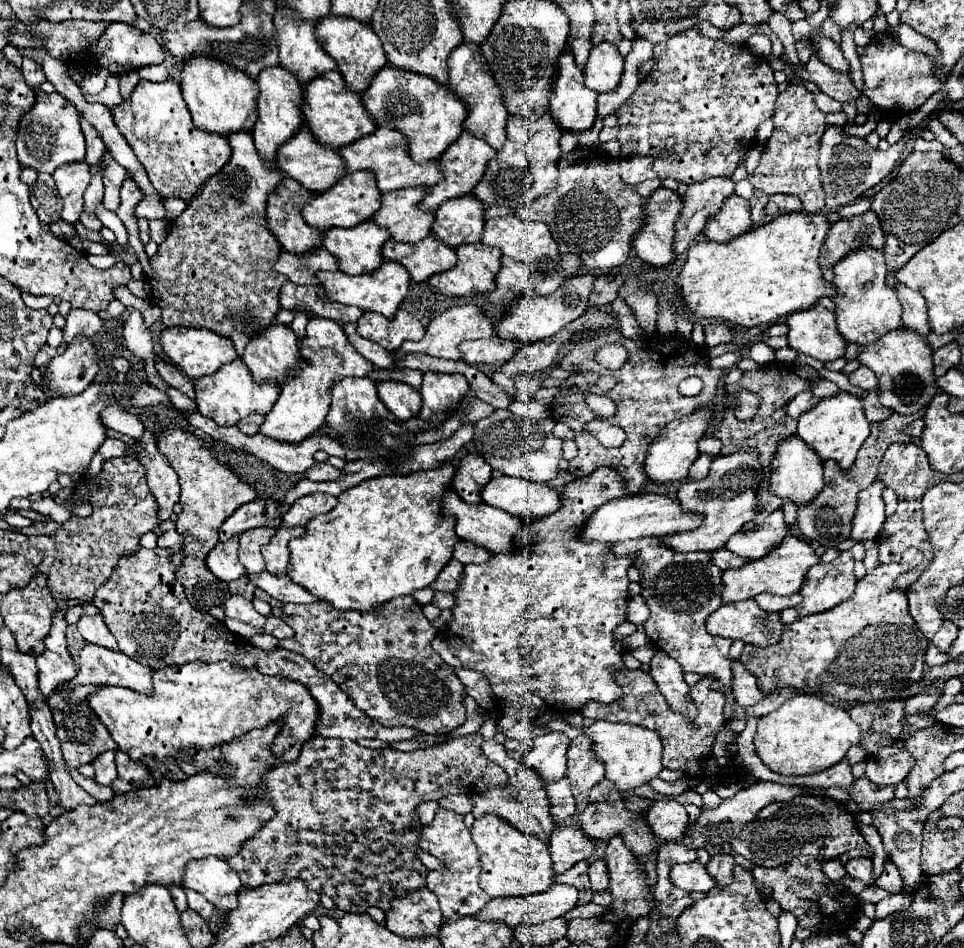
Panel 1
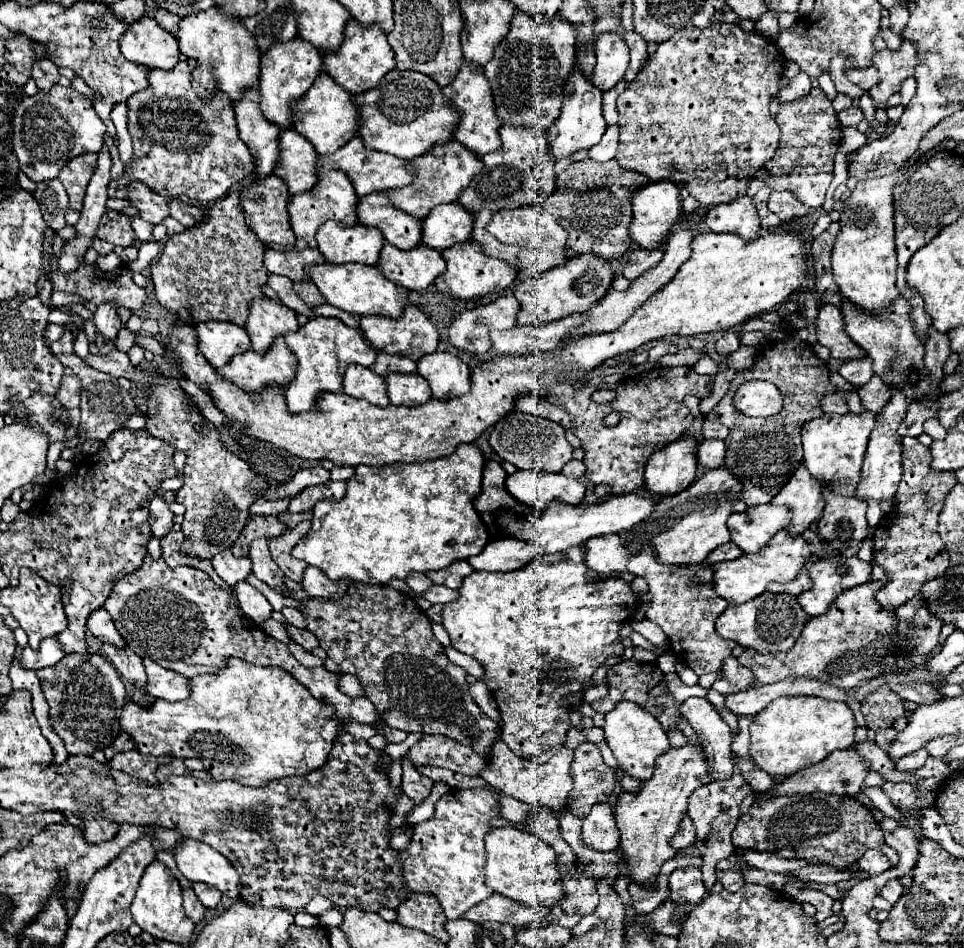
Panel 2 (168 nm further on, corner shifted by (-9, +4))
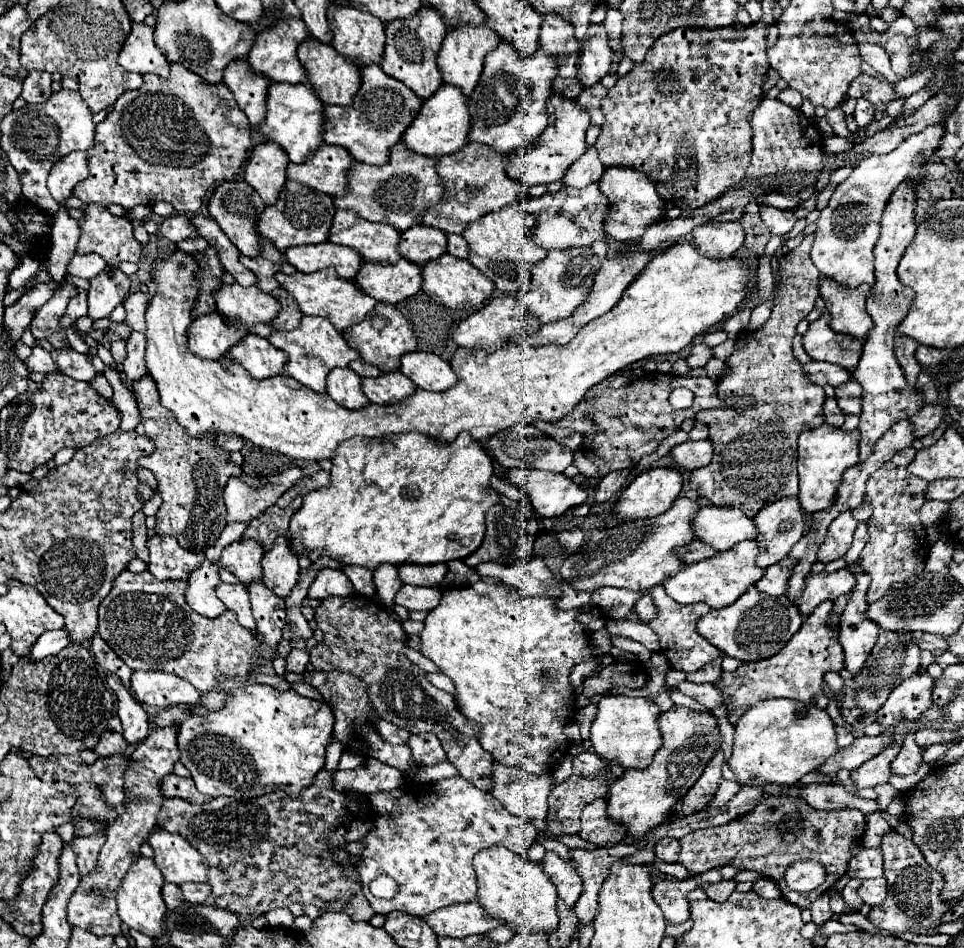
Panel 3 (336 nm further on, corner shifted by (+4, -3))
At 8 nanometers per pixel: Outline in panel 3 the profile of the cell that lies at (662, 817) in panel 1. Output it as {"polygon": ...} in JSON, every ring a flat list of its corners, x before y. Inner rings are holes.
{"polygon":[[664,837,664,839,656,841,654,853,656,853,656,857,658,857,660,861,676,863,676,861,678,861,678,857,680,857,680,841,678,841,678,839]]}

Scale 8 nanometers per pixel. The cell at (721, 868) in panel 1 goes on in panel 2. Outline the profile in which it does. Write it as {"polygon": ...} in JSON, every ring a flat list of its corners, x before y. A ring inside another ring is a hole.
{"polygon":[[719,870,717,872,717,880,723,884,723,888,725,890,729,890,729,892,737,892,743,884,745,884,745,880,743,880,743,876,739,874,739,872,729,872,729,870]]}

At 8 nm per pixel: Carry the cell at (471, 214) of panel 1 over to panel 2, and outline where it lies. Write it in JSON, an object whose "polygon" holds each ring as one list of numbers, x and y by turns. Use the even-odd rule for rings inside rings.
{"polygon":[[457,202,435,206,435,210,431,210,431,214,423,220,421,242,441,252,457,242,469,240,471,224,473,216]]}

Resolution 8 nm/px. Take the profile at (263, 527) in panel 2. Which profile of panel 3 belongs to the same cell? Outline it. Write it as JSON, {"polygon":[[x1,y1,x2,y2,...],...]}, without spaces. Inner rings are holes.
{"polygon":[[240,539,222,551,220,565,230,573,234,573,244,585,250,585,262,579,262,567,260,567,262,553,264,547,260,545,260,541]]}

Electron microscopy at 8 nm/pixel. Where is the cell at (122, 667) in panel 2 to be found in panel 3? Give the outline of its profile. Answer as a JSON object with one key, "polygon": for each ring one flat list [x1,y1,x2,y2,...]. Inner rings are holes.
{"polygon":[[114,673,108,675,108,687,114,691,114,695,118,699,118,717,122,721,124,739,128,743,138,743,140,739,144,739,148,735,148,729,150,729,146,711,134,699,134,695,130,691,126,691,122,681,118,677,114,677]]}

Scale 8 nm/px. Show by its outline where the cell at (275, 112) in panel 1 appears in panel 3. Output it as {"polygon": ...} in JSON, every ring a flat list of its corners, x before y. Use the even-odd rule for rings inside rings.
{"polygon":[[300,19,278,21,278,25,266,33,258,33,256,41,248,53,248,65,254,73,266,77,270,83,306,83,306,71,296,57,296,47,308,37,306,25]]}

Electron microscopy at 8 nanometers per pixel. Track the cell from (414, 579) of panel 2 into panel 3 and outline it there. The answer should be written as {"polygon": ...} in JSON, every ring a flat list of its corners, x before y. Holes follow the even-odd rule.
{"polygon":[[392,565,378,567,376,573,374,573,374,583,376,583,376,589,378,589,380,601,384,601,386,605,392,605,398,589,402,587,402,581,398,577,398,569,392,567]]}

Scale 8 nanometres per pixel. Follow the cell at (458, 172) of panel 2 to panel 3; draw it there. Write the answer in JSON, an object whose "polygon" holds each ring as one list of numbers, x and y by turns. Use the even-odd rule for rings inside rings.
{"polygon":[[396,143,390,153,392,159,382,167,372,167,366,163,352,165,348,175,350,191,348,195,334,199,334,205,342,209,354,209,366,221,390,223,398,231,406,231,412,225,418,225,422,213,442,197,442,179,436,171,438,159,414,153,404,143]]}

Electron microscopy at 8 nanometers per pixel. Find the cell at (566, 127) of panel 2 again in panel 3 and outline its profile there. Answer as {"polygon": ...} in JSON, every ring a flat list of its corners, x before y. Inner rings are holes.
{"polygon":[[554,93,548,101,548,127,528,151,524,151,518,157,516,153,508,157,510,163,506,167,506,173,512,179,518,179,520,183,524,183,526,187,540,185,540,183,548,185,552,181,562,179,566,169,588,149,586,145,588,127,590,127,590,115,586,113,586,109,582,109,582,105,578,105,576,101,566,101,566,97,558,97,558,93]]}

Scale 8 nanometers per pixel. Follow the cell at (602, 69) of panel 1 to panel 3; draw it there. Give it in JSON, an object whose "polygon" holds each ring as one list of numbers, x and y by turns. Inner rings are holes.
{"polygon":[[591,24,585,38,580,41,578,79,584,87,600,83,600,79,610,71,614,51,605,34,603,25]]}

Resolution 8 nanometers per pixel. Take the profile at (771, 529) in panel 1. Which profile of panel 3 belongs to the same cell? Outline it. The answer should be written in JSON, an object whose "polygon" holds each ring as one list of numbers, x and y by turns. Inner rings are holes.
{"polygon":[[702,507,692,521,696,537,712,545,716,551,732,549,740,541,756,539,758,535,754,519,734,507]]}

